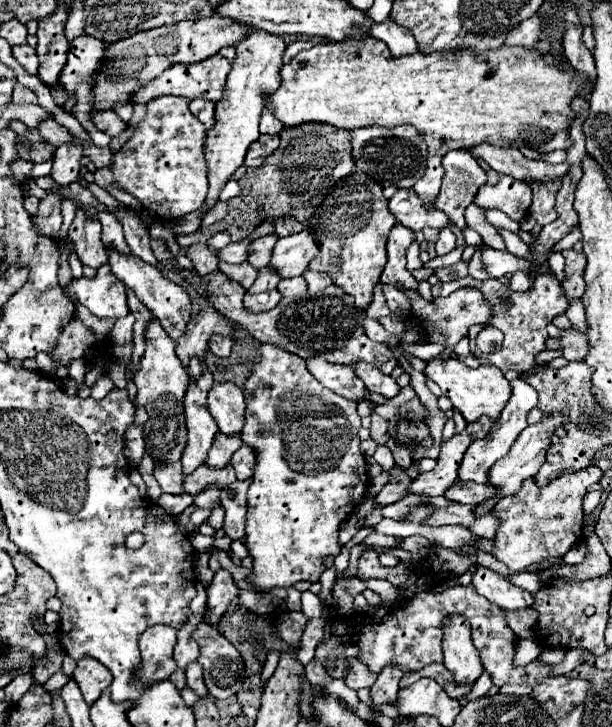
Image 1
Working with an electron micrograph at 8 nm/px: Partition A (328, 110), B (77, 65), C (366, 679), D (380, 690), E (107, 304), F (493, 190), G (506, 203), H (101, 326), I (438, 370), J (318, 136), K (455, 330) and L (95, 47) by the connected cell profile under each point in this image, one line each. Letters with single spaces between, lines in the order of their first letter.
A
B L
C
D
E
F G
H
I
J
K

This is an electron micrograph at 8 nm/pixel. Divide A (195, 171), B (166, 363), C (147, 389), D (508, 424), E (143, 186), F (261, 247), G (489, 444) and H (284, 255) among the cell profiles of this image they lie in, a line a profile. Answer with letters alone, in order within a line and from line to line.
A E
B C
D G
F
H

